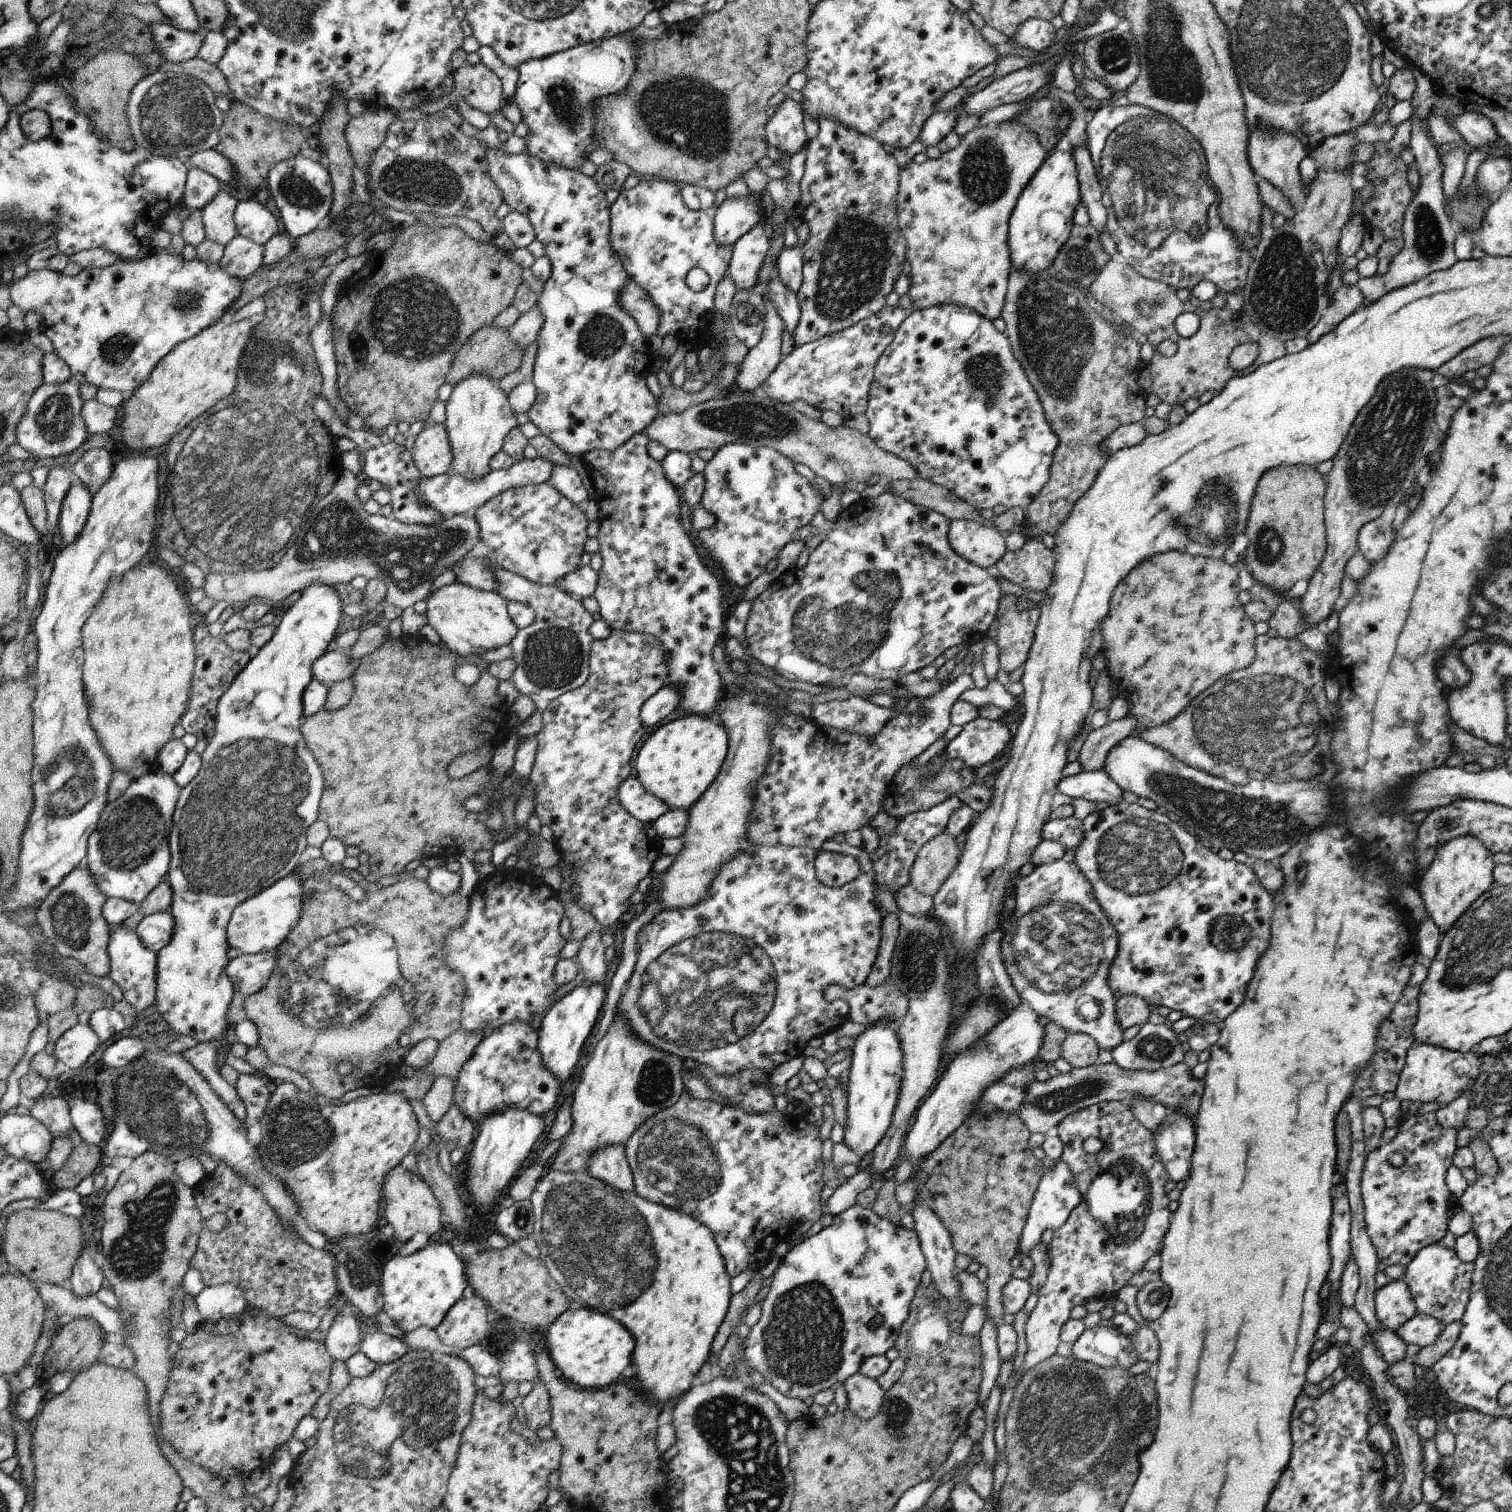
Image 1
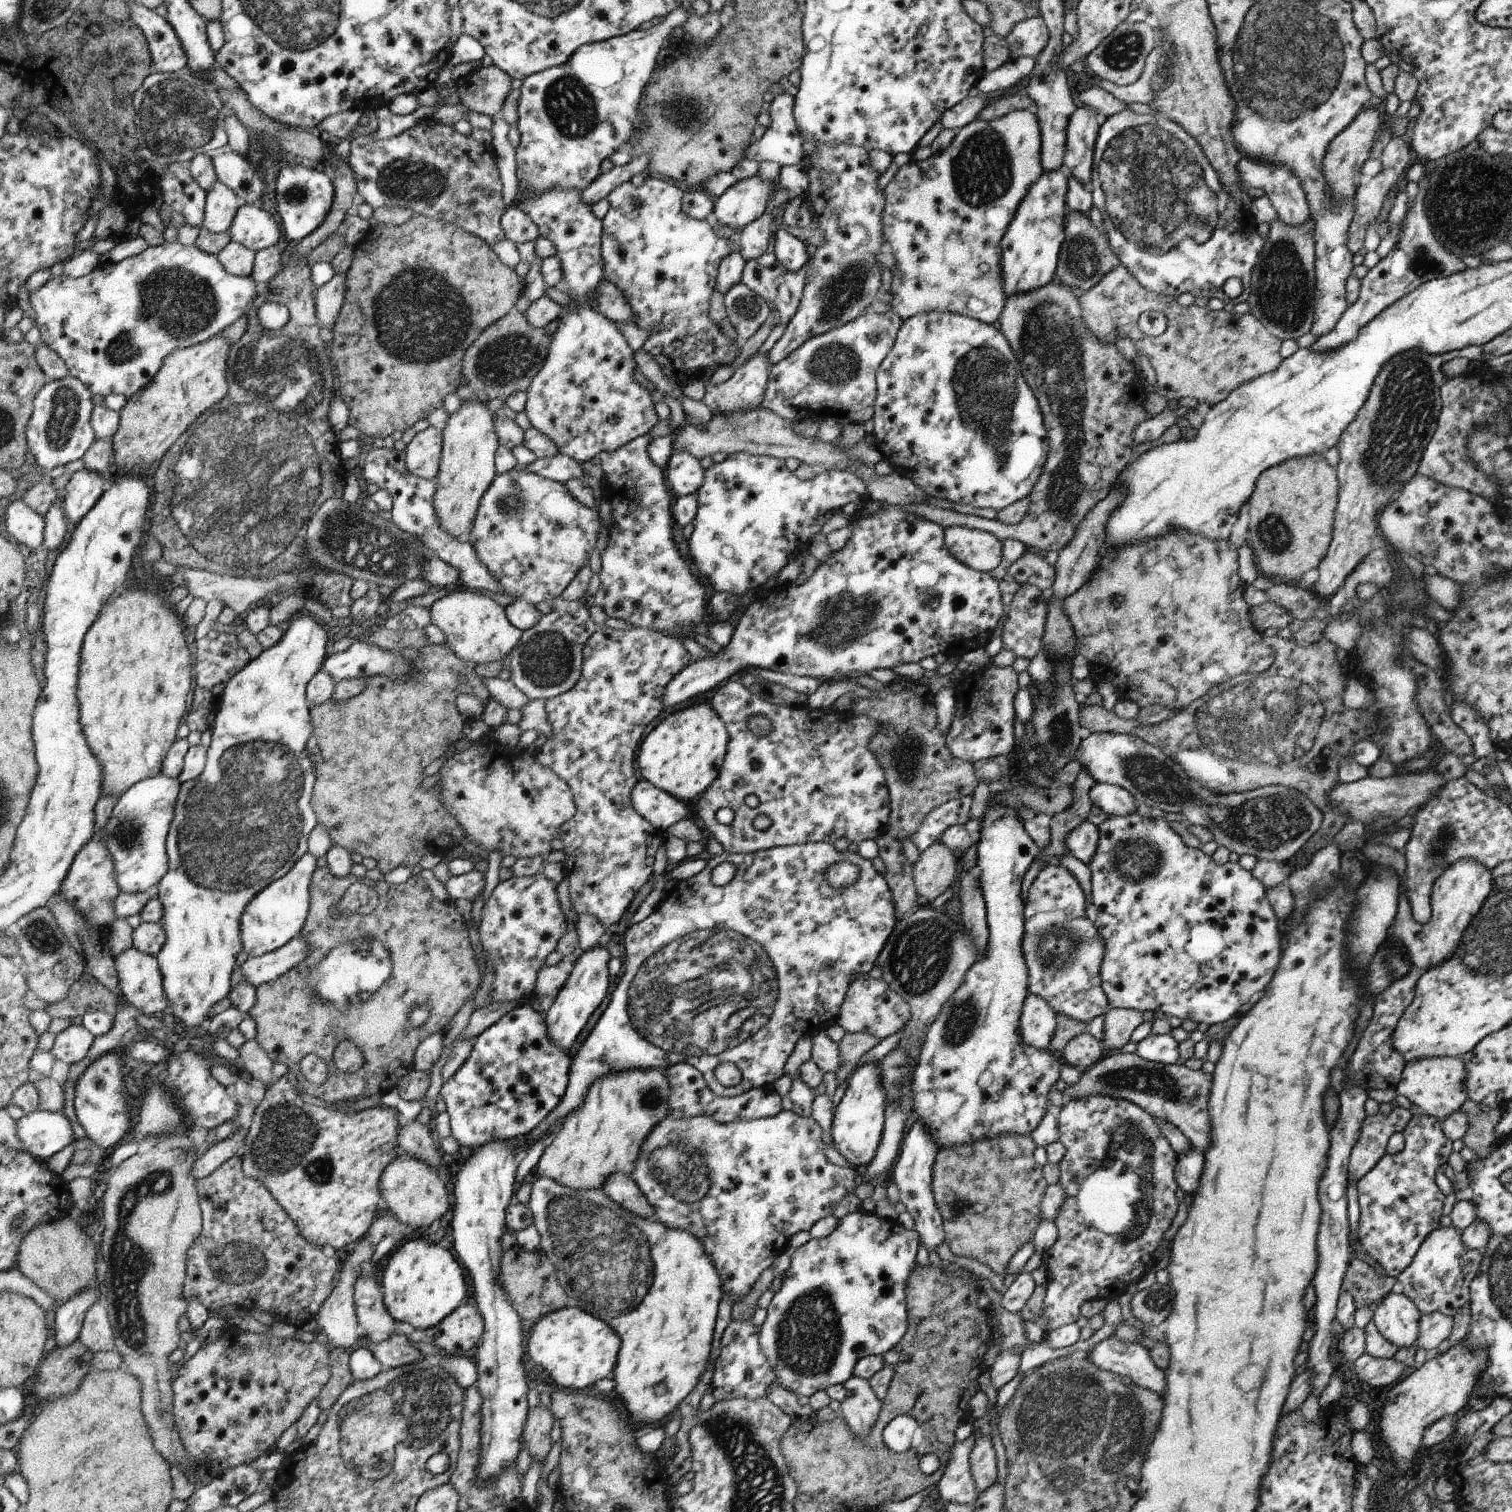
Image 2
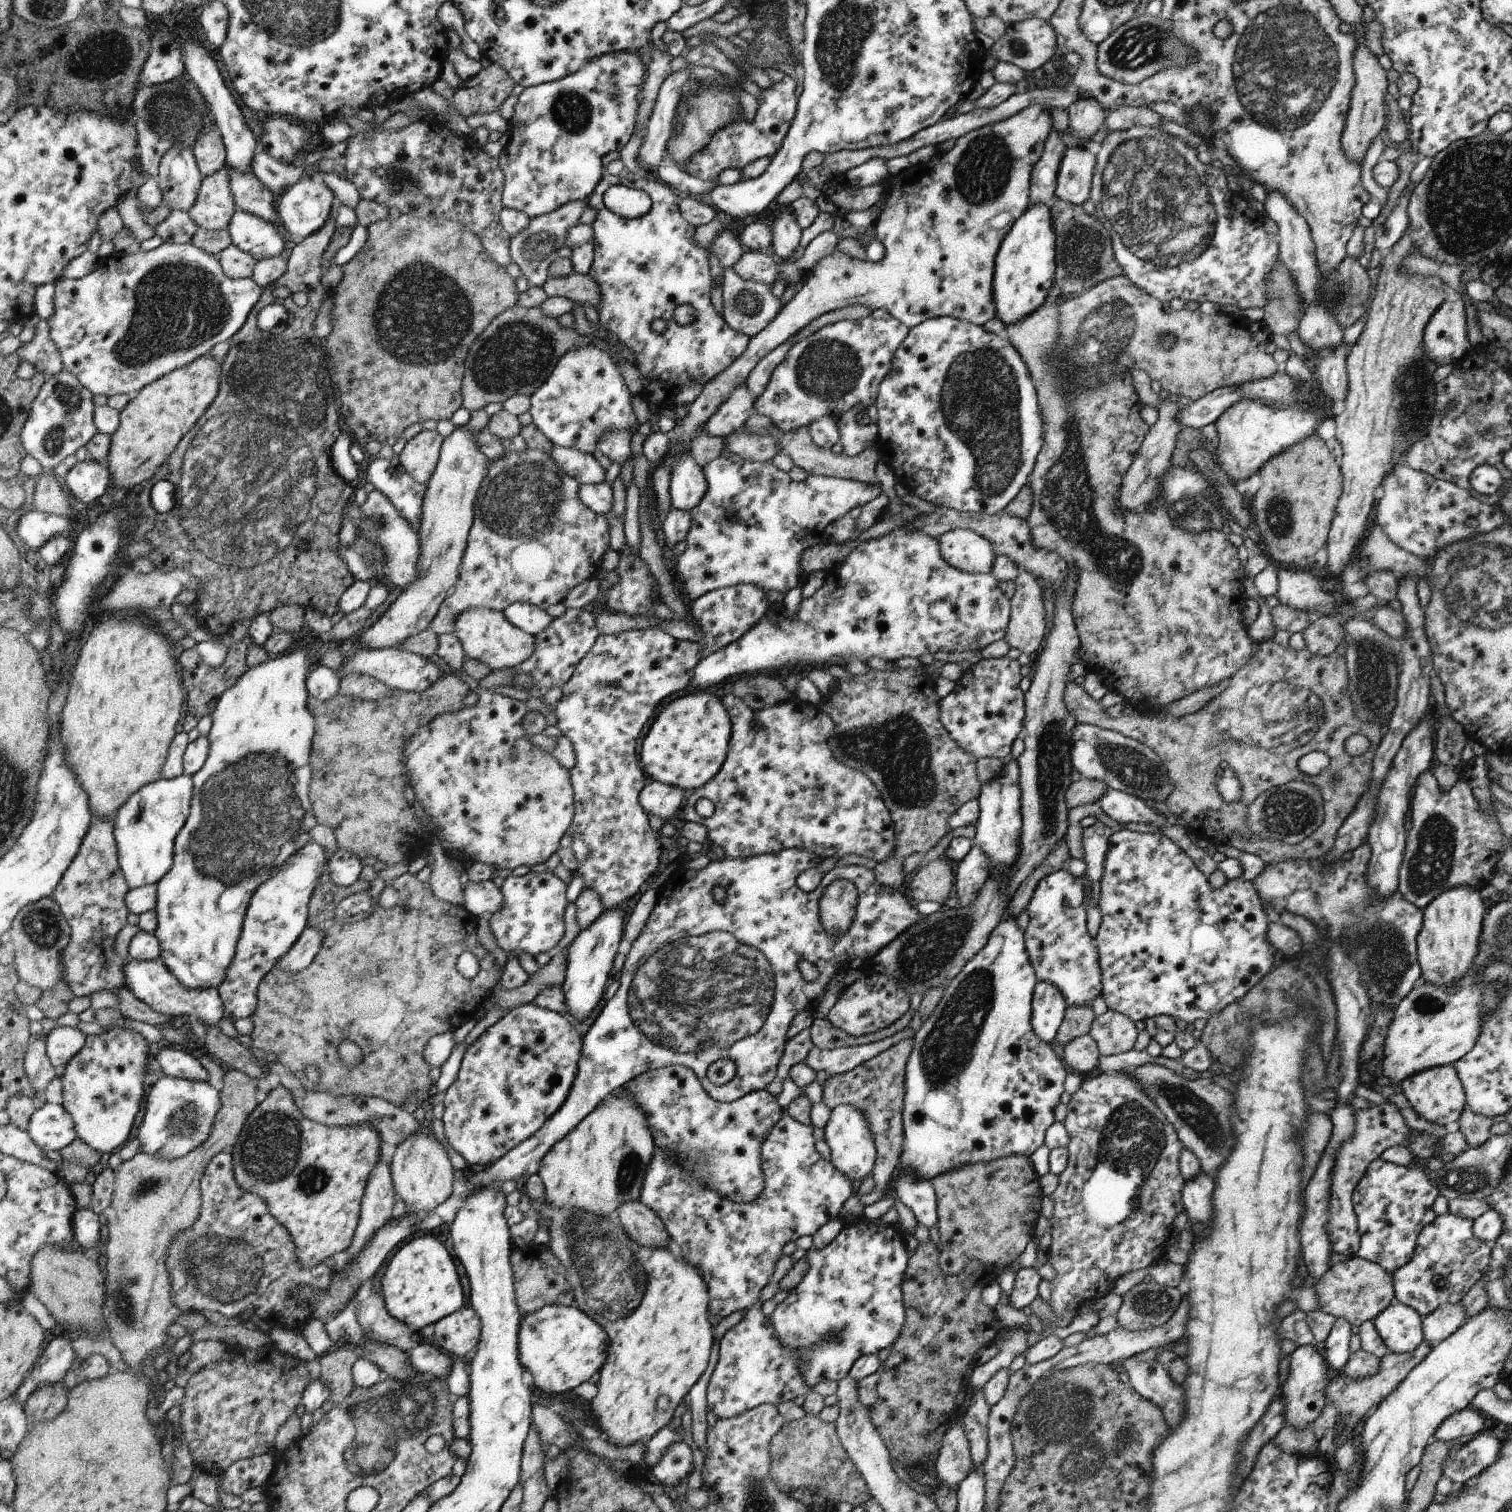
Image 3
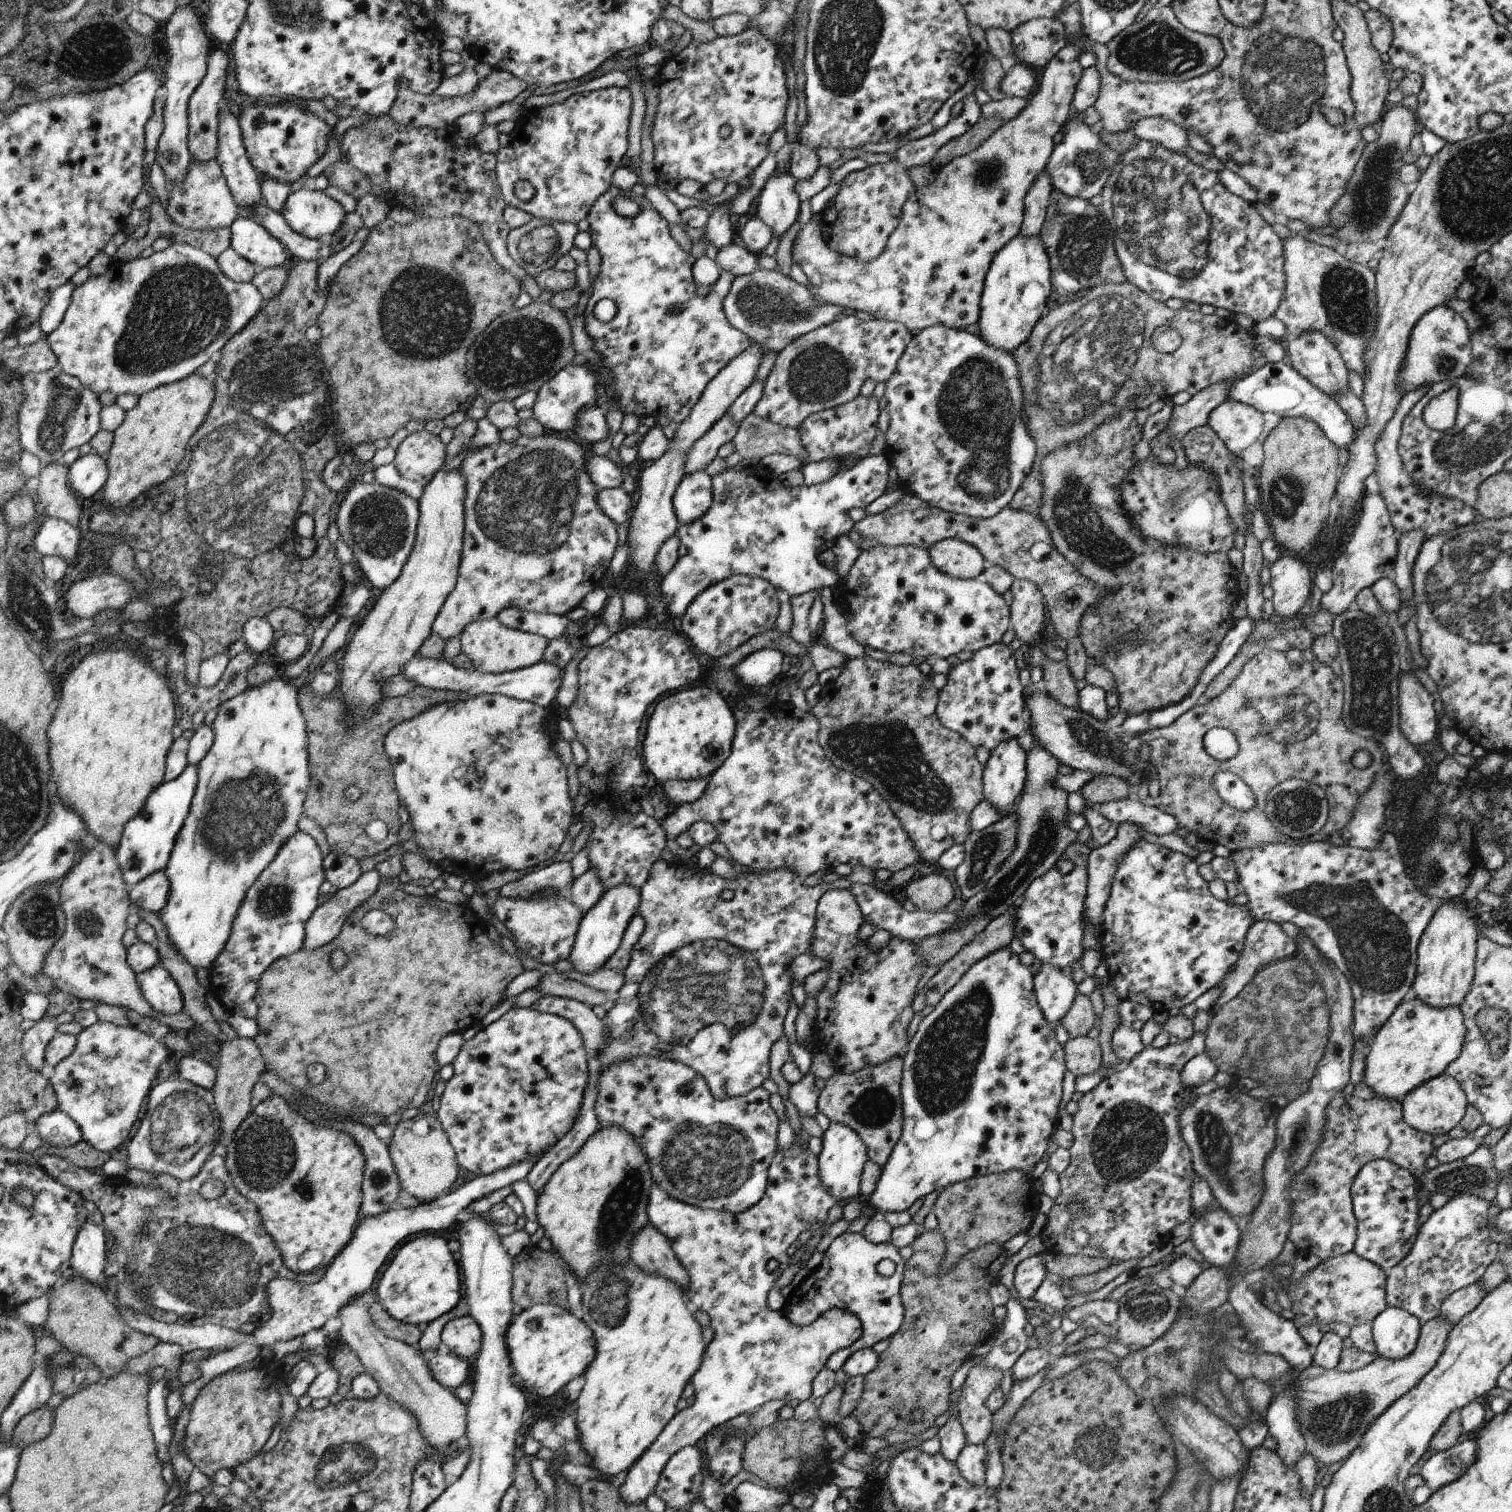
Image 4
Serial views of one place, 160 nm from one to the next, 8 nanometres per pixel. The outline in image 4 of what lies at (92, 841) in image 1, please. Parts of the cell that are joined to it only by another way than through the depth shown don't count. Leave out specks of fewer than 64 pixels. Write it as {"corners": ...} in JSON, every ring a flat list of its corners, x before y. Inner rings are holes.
{"corners":[[189,764,178,778,164,782,153,790,145,802,145,808,125,824,124,835,116,848,116,858,122,867,126,882,132,886,149,874,165,870,185,818,189,816,199,776,197,766]]}

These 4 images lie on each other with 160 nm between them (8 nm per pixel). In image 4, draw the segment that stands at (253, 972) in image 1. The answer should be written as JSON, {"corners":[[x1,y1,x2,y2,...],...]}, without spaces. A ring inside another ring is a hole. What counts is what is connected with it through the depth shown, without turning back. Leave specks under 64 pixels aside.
{"corners":[[373,869,362,873,352,886,335,890,332,896,324,901,322,906,319,906,313,916,309,918,309,924,306,925,306,946,302,949,315,949,336,938,346,919,377,892,381,880,380,872]]}

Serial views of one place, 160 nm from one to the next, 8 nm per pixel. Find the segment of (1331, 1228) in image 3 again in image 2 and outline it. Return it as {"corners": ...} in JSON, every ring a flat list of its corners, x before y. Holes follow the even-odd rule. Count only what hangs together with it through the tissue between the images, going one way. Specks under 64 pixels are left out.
{"corners":[[1395,1104,1392,1112,1366,1116,1360,1128,1360,1139,1350,1154,1348,1166,1348,1181,1360,1181,1385,1156,1390,1136,1396,1132,1402,1133,1406,1124,1410,1122,1412,1112]]}

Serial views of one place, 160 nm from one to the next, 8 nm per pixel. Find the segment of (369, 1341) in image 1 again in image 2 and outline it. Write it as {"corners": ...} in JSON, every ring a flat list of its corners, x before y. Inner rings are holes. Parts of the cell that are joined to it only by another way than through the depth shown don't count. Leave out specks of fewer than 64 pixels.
{"corners":[[388,1338,380,1344,370,1342,368,1350,372,1352,374,1358,380,1362,385,1370,412,1364,412,1362,424,1357,414,1344,403,1340,398,1341,396,1338]]}

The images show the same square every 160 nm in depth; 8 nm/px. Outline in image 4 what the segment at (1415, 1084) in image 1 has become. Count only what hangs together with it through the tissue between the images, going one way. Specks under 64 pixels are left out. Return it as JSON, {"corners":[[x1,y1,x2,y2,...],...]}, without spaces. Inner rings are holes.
{"corners":[[1446,1074,1434,1077,1413,1091,1410,1091,1401,1101,1404,1120,1416,1130,1431,1134,1433,1137,1439,1134,1448,1134,1452,1128,1456,1128,1464,1118,1467,1102,1466,1093,1455,1078]]}

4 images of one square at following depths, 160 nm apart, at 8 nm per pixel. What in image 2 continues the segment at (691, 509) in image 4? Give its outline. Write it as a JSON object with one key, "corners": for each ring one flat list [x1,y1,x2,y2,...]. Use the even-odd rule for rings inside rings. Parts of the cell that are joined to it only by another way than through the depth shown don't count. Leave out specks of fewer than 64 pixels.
{"corners":[[685,451,673,452,664,470,675,497,697,494,703,486,702,482,705,482,704,468,700,466,700,460]]}

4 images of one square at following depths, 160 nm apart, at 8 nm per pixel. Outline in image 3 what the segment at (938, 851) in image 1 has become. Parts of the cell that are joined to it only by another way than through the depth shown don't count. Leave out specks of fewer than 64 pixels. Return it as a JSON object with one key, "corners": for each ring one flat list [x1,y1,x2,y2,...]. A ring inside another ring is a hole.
{"corners":[[943,856,917,871,909,883,909,890,912,898,918,902,932,900,942,905,954,884,954,872]]}

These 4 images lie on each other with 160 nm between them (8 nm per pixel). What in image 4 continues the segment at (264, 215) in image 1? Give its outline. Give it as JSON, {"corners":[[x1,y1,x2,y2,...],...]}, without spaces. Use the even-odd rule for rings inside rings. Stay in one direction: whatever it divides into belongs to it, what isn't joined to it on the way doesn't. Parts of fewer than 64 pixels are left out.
{"corners":[[240,216,230,226,231,230,231,247,238,251,242,258,247,258,254,263,258,270,269,269,272,267,281,267,286,262,286,250,282,246,282,242,278,242,274,235,264,232,264,228,260,228,256,222,252,220,242,220]]}

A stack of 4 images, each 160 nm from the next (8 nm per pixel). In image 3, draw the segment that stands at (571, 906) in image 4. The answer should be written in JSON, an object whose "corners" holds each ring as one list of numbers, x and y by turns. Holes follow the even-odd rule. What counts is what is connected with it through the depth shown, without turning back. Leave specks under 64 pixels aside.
{"corners":[[490,880,472,883,468,882,463,889,466,916,474,919,478,916,489,916,500,912,505,905,502,891]]}

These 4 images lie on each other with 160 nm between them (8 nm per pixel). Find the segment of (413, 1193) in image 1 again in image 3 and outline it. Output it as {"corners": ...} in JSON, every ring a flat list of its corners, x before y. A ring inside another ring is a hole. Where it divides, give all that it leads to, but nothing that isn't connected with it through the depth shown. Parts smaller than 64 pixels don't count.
{"corners":[[423,1122,419,1129,405,1138,395,1149,389,1164,393,1186,398,1198,406,1202,407,1213,431,1214,434,1208,446,1202,452,1194,454,1170,450,1156,444,1146,436,1139,429,1123]]}

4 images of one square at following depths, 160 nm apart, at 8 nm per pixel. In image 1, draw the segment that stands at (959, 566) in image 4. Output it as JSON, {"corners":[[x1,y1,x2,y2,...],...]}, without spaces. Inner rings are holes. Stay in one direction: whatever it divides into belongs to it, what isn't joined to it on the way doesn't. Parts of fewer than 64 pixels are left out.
{"corners":[[966,519,952,520,948,531,949,543,952,550,962,558,983,569,988,569,995,565,1006,554,1007,546,1005,545,1004,535,992,524,983,525,982,523,967,521]]}

